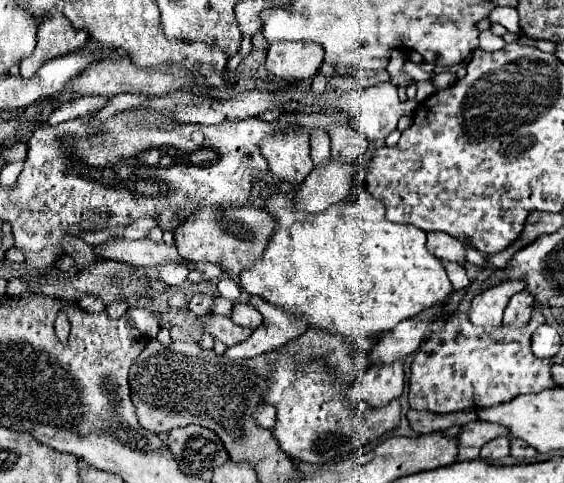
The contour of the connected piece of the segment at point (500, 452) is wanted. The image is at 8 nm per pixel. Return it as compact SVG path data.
M501 436L501 438L495 438L495 440L491 440L489 444L485 444L485 446L481 448L479 458L493 462L493 460L499 460L499 458L503 458L503 456L507 456L507 454L509 454L509 438L507 438L507 436L505 436L505 438Z

